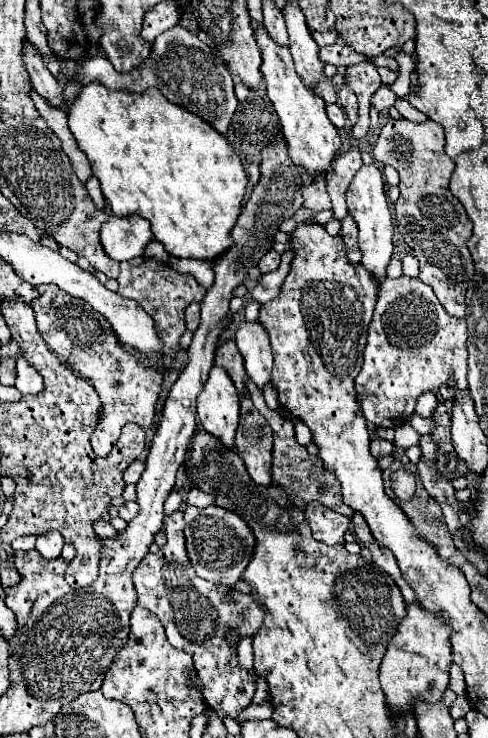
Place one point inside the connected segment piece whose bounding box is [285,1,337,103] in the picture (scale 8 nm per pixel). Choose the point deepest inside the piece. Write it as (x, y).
(305, 51)

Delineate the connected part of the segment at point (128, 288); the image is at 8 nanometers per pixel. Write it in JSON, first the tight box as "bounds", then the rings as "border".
{"bounds":[117,257,205,357],"border":[[[135,257],[131,261],[121,263],[121,273],[117,277],[119,281],[119,295],[137,301],[155,321],[157,337],[163,341],[163,355],[173,357],[179,351],[179,339],[185,333],[184,311],[187,305],[199,303],[205,297],[205,289],[193,279],[193,275],[183,275],[167,265],[149,259],[149,257]]]}

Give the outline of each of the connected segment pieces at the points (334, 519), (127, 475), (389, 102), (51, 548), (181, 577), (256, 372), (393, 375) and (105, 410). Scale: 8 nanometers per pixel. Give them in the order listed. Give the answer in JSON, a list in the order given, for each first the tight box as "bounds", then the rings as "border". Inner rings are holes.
[{"bounds":[305,501,349,545],"border":[[[313,501],[305,509],[305,519],[311,525],[313,537],[317,541],[323,541],[325,545],[337,545],[343,543],[343,535],[349,527],[349,517],[339,515],[337,511],[321,505],[319,501]]]},{"bounds":[123,461,145,485],"border":[[[133,461],[133,463],[125,469],[125,473],[123,473],[123,481],[125,481],[125,485],[129,485],[129,483],[137,483],[139,477],[141,477],[141,473],[143,473],[143,469],[145,469],[145,463],[143,463],[143,461]]]},{"bounds":[373,87,397,111],"border":[[[381,87],[381,89],[373,95],[373,105],[375,105],[379,111],[385,109],[385,107],[393,107],[395,101],[397,101],[397,95],[393,93],[391,87]]]},{"bounds":[35,531,63,559],"border":[[[47,531],[45,535],[41,535],[41,537],[37,537],[37,545],[35,545],[35,549],[45,557],[45,559],[57,559],[59,555],[61,555],[61,549],[63,549],[63,537],[61,537],[61,533],[57,533],[57,531]]]},{"bounds":[133,511,263,719],"border":[[[175,511],[163,519],[167,543],[157,553],[147,553],[145,559],[133,573],[135,589],[139,595],[139,605],[145,605],[151,613],[159,617],[165,627],[169,643],[177,649],[193,655],[199,671],[199,681],[205,705],[211,707],[221,719],[237,717],[255,695],[255,675],[243,669],[237,661],[237,649],[229,643],[227,635],[235,629],[237,639],[253,637],[263,623],[263,609],[255,603],[251,595],[235,593],[231,585],[215,585],[201,579],[189,561],[185,551],[185,521],[183,511]]]},{"bounds":[235,321,273,389],"border":[[[259,321],[241,323],[235,335],[235,343],[245,359],[245,369],[251,381],[263,389],[263,385],[269,383],[269,373],[273,369],[273,355],[265,327]]]},{"bounds":[355,277,469,427],"border":[[[397,277],[397,279],[385,279],[379,287],[379,299],[377,299],[377,305],[375,305],[375,313],[373,313],[373,319],[369,323],[369,337],[367,337],[367,347],[365,347],[365,363],[357,375],[357,381],[355,381],[355,393],[357,393],[357,401],[361,403],[361,413],[363,417],[373,423],[375,427],[399,427],[403,425],[415,411],[415,403],[417,399],[427,393],[427,391],[433,391],[433,393],[439,393],[441,387],[449,387],[449,379],[455,381],[455,387],[461,389],[461,391],[467,391],[469,389],[469,383],[467,383],[467,327],[465,327],[465,321],[463,319],[455,319],[455,317],[449,317],[443,309],[443,305],[437,301],[433,289],[429,285],[425,285],[421,279],[409,279],[409,277]]]},{"bounds":[33,291,163,457],"border":[[[57,291],[57,295],[41,295],[39,301],[33,301],[33,311],[37,319],[37,329],[45,337],[49,349],[53,349],[63,363],[67,363],[77,375],[89,379],[99,399],[101,399],[101,417],[97,429],[91,437],[91,447],[99,457],[111,451],[117,443],[125,423],[137,423],[143,429],[149,429],[155,419],[155,403],[161,391],[163,375],[151,367],[143,367],[133,355],[127,355],[117,342],[109,321],[99,313],[93,313],[89,305],[69,297],[67,293]]]}]

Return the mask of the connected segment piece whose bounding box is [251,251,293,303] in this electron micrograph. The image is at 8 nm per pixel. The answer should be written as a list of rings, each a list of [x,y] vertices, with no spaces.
[[[285,251],[283,253],[283,259],[281,259],[281,265],[277,271],[273,273],[267,273],[261,277],[261,281],[255,285],[255,289],[251,291],[253,299],[259,301],[259,303],[269,303],[271,299],[275,299],[279,295],[279,289],[285,281],[285,275],[289,273],[289,265],[293,261],[293,253],[291,251]]]

